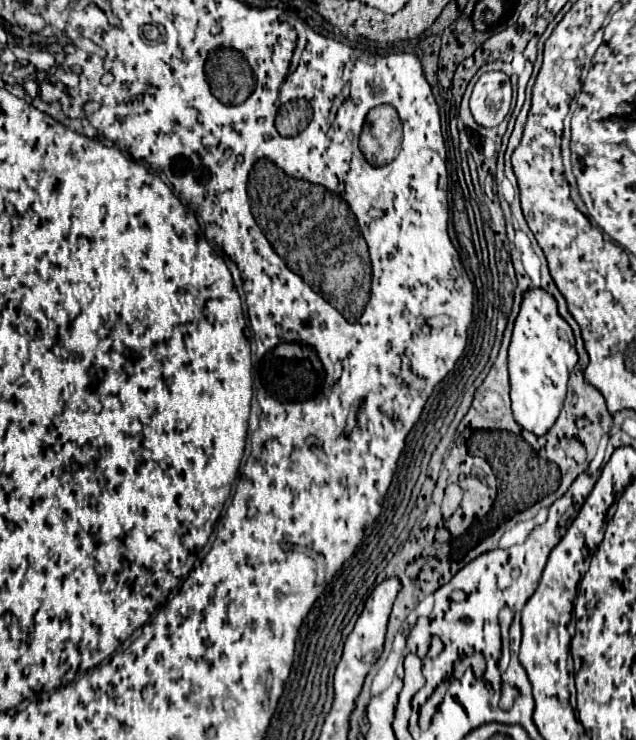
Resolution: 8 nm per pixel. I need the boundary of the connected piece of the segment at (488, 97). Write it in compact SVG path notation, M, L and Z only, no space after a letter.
M502 71L484 73L474 85L470 97L470 109L474 121L482 127L496 127L510 111L512 85L510 77Z

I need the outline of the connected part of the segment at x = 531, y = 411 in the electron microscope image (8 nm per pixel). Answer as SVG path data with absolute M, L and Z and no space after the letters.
M530 287L524 291L508 349L508 369L514 419L526 431L544 435L554 425L560 415L568 377L576 361L578 355L574 347L574 333L564 317L560 317L556 299L542 287Z

